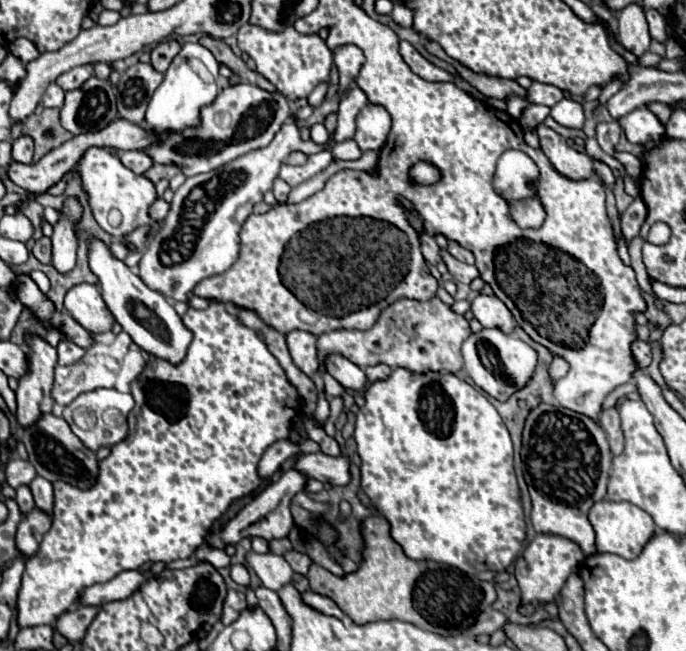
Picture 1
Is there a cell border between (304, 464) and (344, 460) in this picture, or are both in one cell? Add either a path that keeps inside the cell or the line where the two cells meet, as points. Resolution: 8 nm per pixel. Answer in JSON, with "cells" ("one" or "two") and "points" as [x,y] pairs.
{"cells":"one","points":[[340,466]]}

